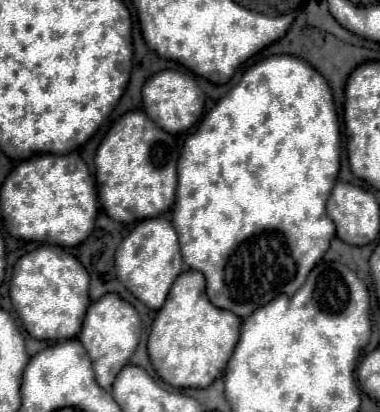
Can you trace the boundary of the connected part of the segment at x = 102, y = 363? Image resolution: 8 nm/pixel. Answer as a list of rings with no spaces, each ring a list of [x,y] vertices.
[[[105,294],[103,298],[99,298],[89,306],[83,330],[79,334],[79,342],[85,346],[95,368],[97,384],[103,390],[109,392],[119,370],[129,364],[129,358],[139,344],[139,336],[141,336],[141,318],[129,302],[119,298],[119,294]]]

